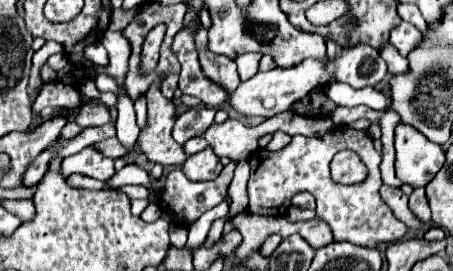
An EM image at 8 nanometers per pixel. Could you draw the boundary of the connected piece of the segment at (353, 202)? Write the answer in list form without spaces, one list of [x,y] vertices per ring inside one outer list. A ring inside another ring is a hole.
[[[340,126],[328,132],[322,138],[308,138],[308,136],[294,136],[288,146],[276,152],[268,152],[266,158],[260,158],[256,170],[252,170],[248,180],[248,194],[252,214],[270,214],[282,216],[286,212],[286,204],[290,204],[292,196],[298,192],[310,192],[316,198],[318,210],[316,218],[324,220],[334,234],[336,242],[352,242],[356,246],[376,246],[380,242],[392,244],[402,240],[406,234],[406,226],[392,214],[386,202],[380,198],[378,188],[382,186],[380,178],[380,160],[382,154],[374,150],[372,138],[366,130],[352,130]],[[342,148],[358,152],[364,166],[368,168],[368,178],[356,186],[336,184],[330,176],[330,160]]]

